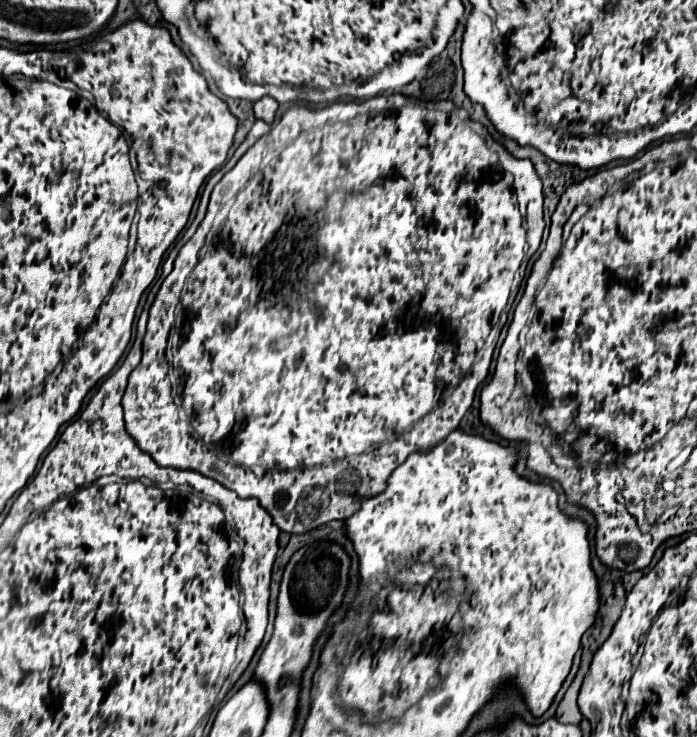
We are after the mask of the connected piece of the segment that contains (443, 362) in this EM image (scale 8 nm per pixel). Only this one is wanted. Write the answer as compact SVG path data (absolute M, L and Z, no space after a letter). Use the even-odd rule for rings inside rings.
M373 94L365 102L355 100L337 102L329 108L307 108L307 106L289 108L281 116L277 126L269 134L261 136L243 154L243 158L235 164L235 168L227 172L217 183L211 192L205 218L197 228L195 236L179 250L173 272L163 280L157 298L149 310L147 332L143 338L142 359L139 366L131 372L121 400L125 412L125 430L137 442L137 446L143 452L147 452L159 466L177 470L195 470L207 478L217 480L225 488L237 492L237 496L241 498L257 498L261 508L265 508L271 514L273 524L277 524L281 532L289 534L303 534L333 520L347 520L355 512L355 508L359 508L361 498L365 496L371 498L387 486L387 478L391 476L391 472L397 466L401 466L411 452L433 448L437 442L447 438L447 434L459 426L461 418L465 416L475 398L477 386L487 378L493 359L493 350L490 349L477 362L477 352L483 348L485 338L489 336L493 316L509 311L529 262L523 258L531 258L535 254L535 250L541 244L541 234L546 225L543 217L544 196L541 180L533 164L529 164L529 160L517 160L509 156L504 146L491 138L487 128L471 120L463 108L455 106L453 102L439 102L433 104L433 108L425 108L423 102L405 104L405 98L401 94L376 95L378 94ZM283 266L285 270L301 268L301 288L285 288L285 300L271 294L271 284L275 280L273 276L279 276L275 272L279 272ZM179 307L185 312L183 326L179 332L185 332L187 338L179 338L179 344L173 344L171 352L173 352L173 366L177 368L179 378L183 382L181 406L187 414L187 420L192 420L191 424L195 426L197 434L189 434L189 424L179 420L177 406L171 396L171 380L167 374L167 358L165 358L167 338L173 326L173 310L176 312Z

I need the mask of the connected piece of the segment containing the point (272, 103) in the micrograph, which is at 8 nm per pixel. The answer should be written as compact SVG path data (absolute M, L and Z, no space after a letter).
M263 96L263 98L259 98L255 102L255 116L261 118L261 120L265 120L267 124L271 124L273 118L275 118L277 108L279 108L279 102L277 100L273 100L271 96Z

